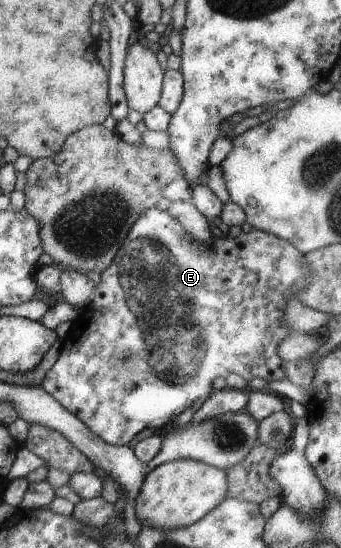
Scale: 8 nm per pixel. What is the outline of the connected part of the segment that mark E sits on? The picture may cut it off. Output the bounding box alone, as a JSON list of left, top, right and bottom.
[41,208,308,447]

